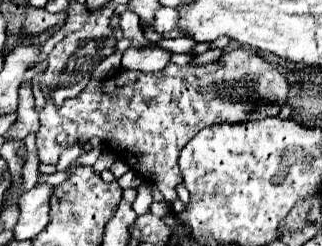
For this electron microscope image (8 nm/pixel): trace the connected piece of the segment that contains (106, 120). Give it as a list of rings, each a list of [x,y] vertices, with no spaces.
[[[237,49],[223,55],[223,59],[225,67],[217,67],[215,63],[177,67],[169,63],[155,73],[127,70],[115,77],[89,81],[89,85],[75,99],[67,99],[61,109],[55,109],[49,99],[39,113],[39,161],[55,165],[67,145],[75,141],[87,143],[91,137],[99,137],[103,145],[127,161],[137,175],[155,183],[167,203],[173,203],[177,199],[175,187],[183,181],[177,167],[179,153],[203,127],[239,123],[255,109],[257,95],[261,99],[279,99],[279,103],[289,95],[287,79],[259,55]]]

